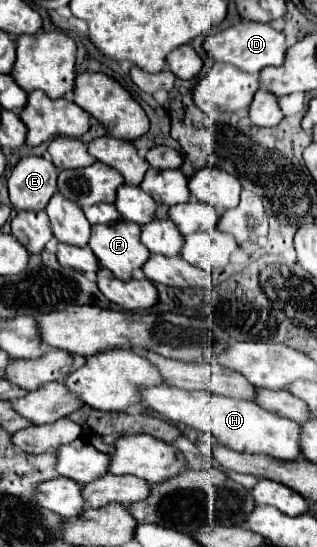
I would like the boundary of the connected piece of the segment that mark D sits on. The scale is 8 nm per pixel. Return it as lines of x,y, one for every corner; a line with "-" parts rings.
241,20
239,24
233,24
225,30
217,30
215,34
207,36
205,50
213,60
233,64
239,70
253,74
253,72
261,72
265,66
281,66
285,60
287,44
283,30
277,30
271,24
263,24
263,22

